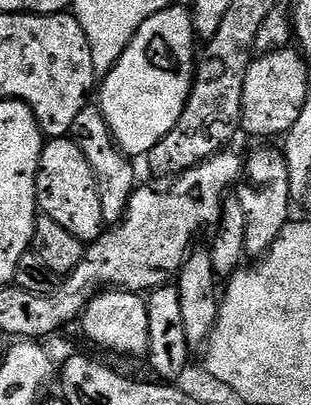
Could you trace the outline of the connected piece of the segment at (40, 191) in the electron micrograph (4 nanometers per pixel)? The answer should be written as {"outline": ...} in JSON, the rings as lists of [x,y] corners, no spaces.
{"outline":[[[70,136],[52,137],[44,144],[35,180],[35,204],[42,216],[53,219],[53,223],[61,223],[69,235],[77,235],[84,243],[96,241],[104,232],[105,207],[101,203],[93,167],[89,167],[89,159],[81,155],[81,147],[77,147]]]}

